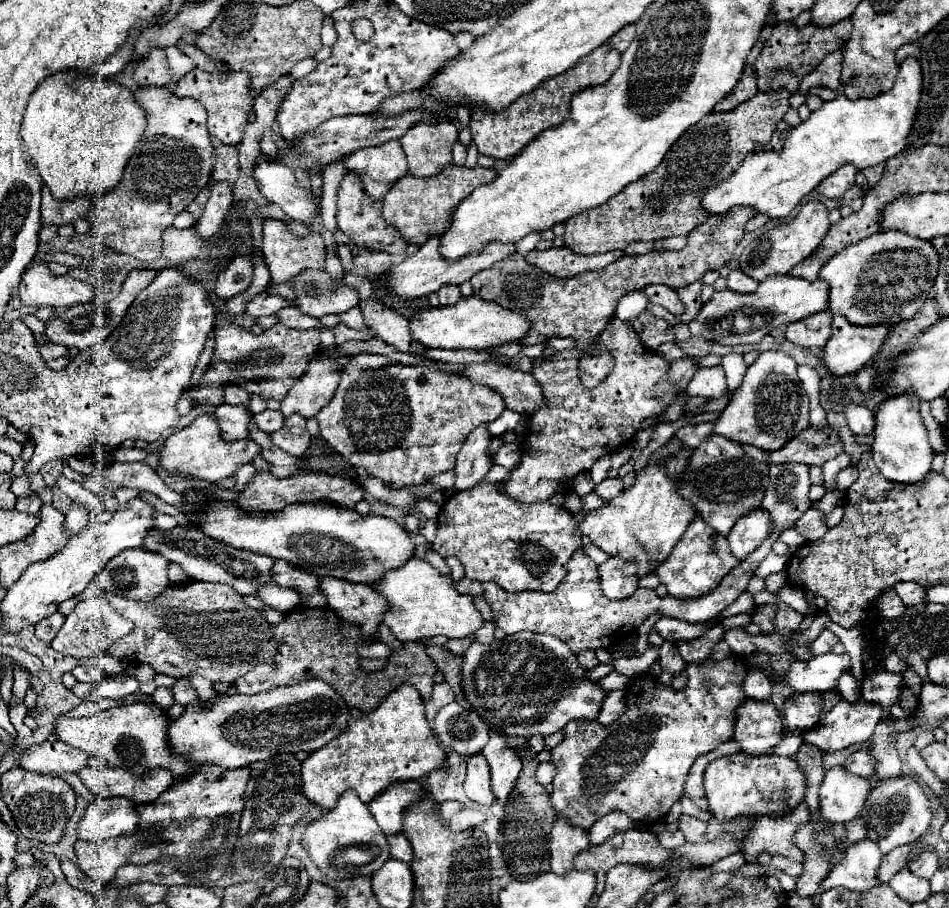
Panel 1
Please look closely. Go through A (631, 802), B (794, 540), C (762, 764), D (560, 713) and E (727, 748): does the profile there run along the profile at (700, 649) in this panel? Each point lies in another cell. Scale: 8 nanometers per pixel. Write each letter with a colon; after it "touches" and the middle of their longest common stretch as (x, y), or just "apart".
A: touches (698, 661)
B: apart
C: apart
D: apart
E: apart

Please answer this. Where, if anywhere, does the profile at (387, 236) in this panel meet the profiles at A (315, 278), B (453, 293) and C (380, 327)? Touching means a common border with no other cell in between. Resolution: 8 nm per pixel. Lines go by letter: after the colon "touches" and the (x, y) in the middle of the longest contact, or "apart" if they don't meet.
A: apart
B: apart
C: apart

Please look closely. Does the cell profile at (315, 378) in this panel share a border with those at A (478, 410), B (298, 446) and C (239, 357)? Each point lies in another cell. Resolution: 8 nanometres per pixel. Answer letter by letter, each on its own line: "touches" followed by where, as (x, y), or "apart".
A: touches (333, 394)
B: touches (298, 414)
C: touches (301, 374)

